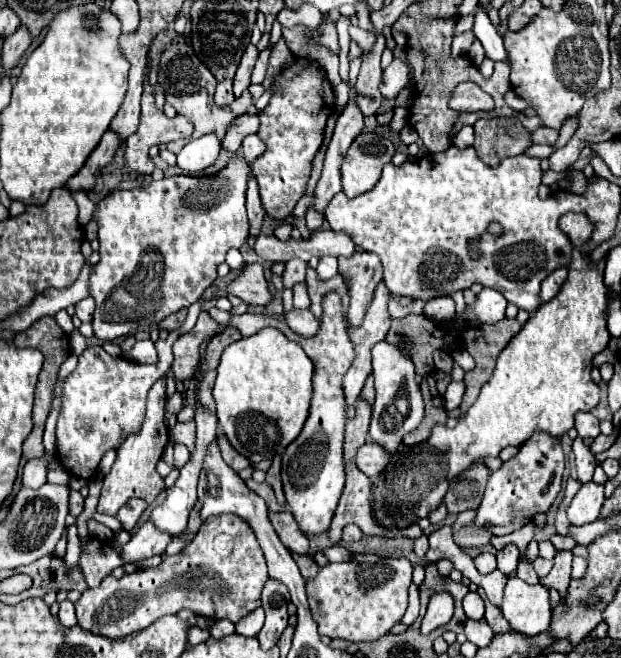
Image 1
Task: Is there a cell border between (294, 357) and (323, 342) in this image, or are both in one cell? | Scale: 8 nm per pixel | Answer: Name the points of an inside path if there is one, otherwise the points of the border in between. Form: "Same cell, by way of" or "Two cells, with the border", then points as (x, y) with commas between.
Two cells, with the border (244, 338), (255, 335), (264, 327), (276, 327), (290, 341), (295, 341), (304, 349), (315, 367), (313, 395), (309, 410)

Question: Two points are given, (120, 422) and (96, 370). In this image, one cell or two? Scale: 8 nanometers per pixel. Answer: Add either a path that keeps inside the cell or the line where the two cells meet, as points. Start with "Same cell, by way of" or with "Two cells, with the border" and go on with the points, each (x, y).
Same cell, by way of (106, 402)

